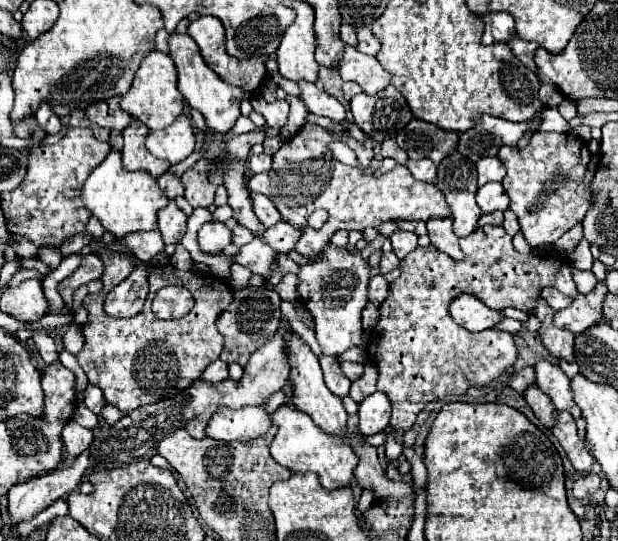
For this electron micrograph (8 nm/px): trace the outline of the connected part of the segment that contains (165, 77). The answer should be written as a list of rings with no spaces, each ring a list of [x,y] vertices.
[[[151,51],[143,59],[143,63],[133,79],[131,89],[121,97],[121,109],[125,113],[129,113],[131,117],[143,121],[153,131],[169,127],[181,115],[183,95],[177,89],[177,69],[169,55],[165,55],[161,51]]]

